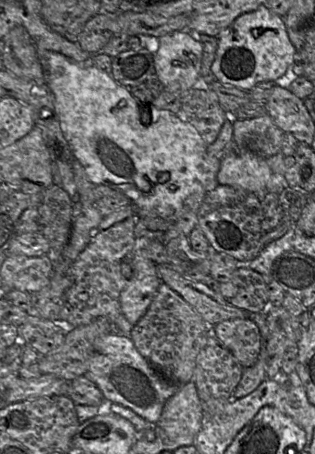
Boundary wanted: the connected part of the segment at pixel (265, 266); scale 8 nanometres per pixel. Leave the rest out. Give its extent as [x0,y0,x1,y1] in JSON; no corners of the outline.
[236,228,294,284]

